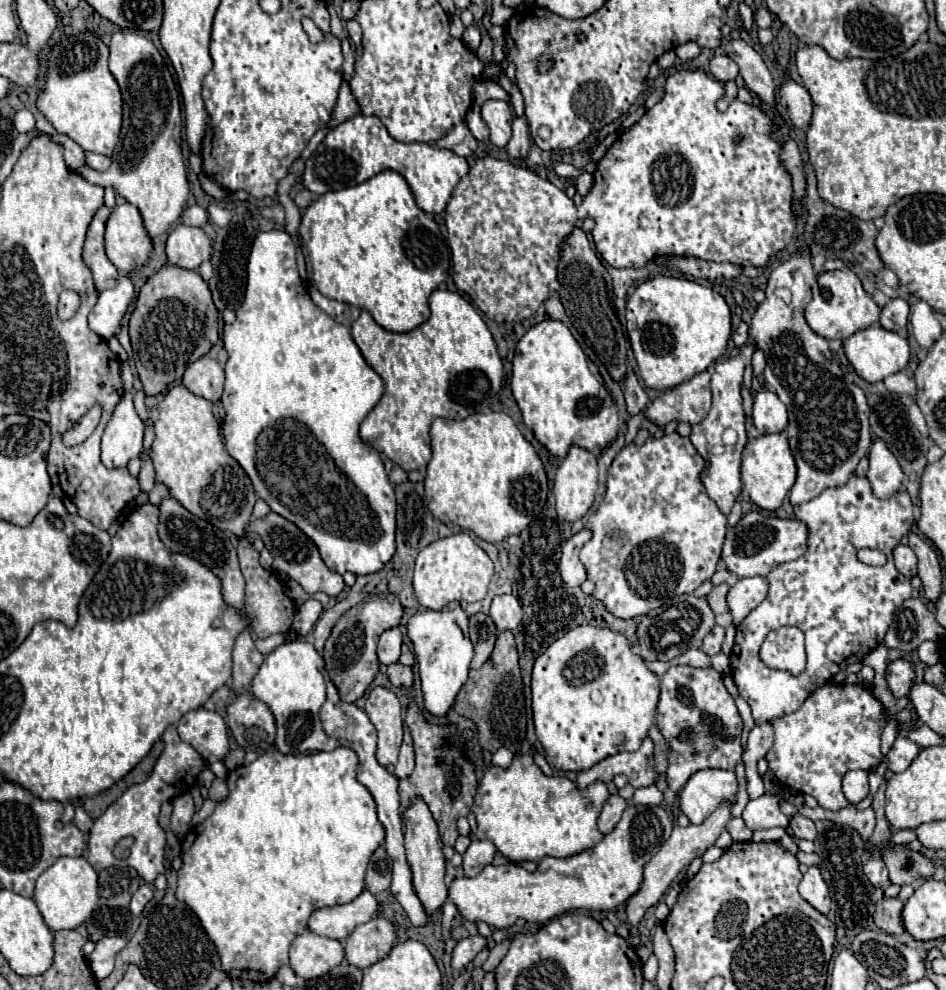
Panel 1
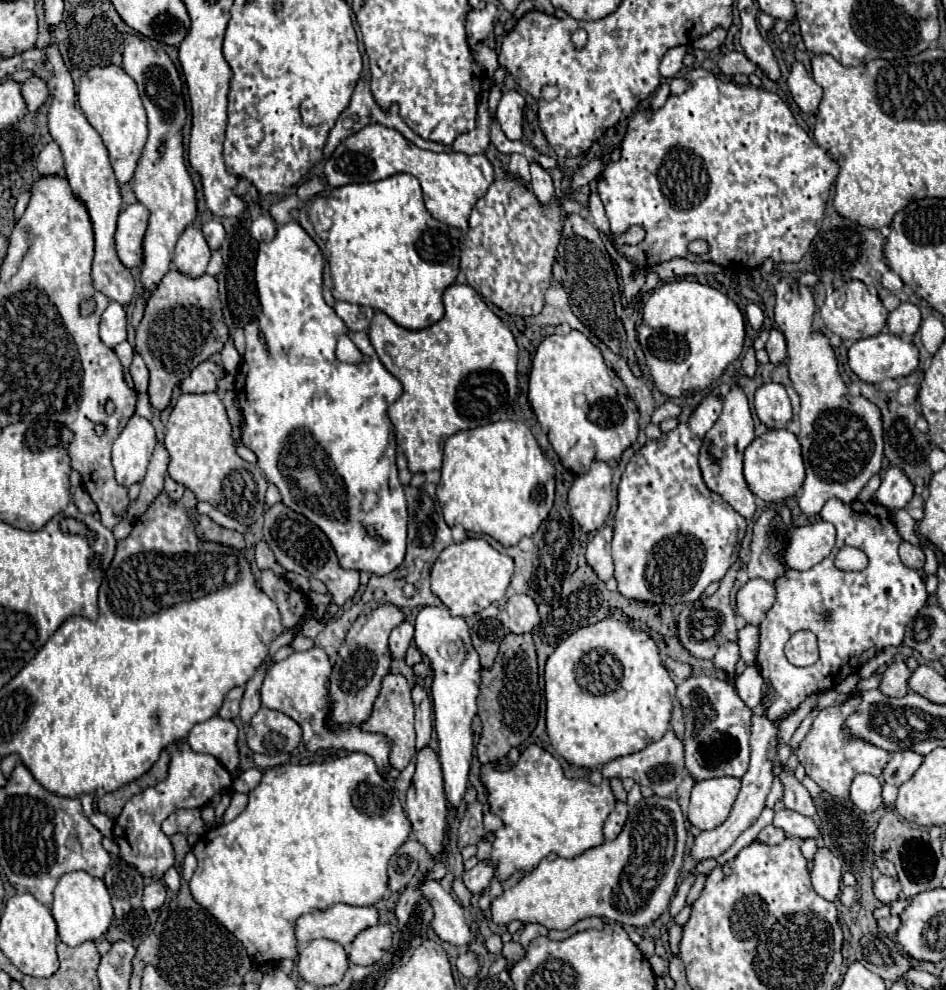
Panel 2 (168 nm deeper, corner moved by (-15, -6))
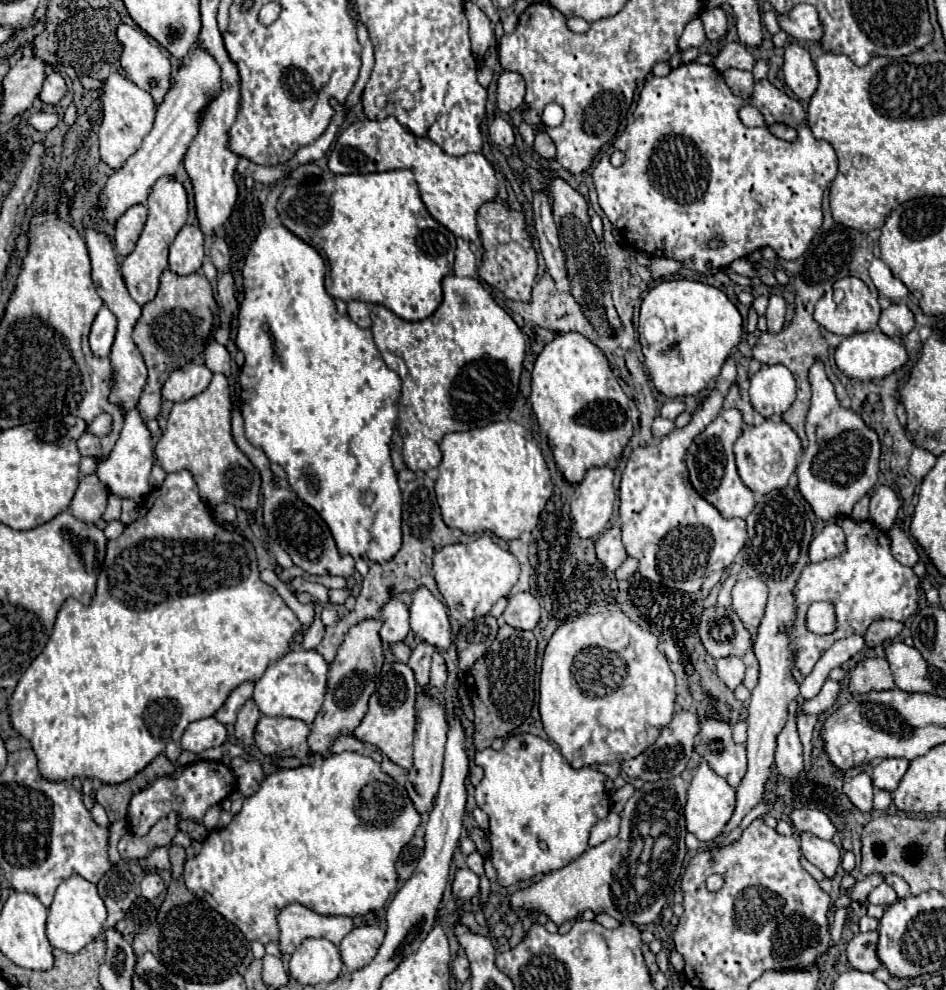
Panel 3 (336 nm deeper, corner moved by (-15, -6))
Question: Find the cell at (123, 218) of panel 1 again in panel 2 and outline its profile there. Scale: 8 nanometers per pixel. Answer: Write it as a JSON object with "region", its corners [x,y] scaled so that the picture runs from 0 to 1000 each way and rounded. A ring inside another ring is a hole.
{"region":[[[142,205],[125,219],[123,254],[127,264],[135,270],[148,270],[152,264],[152,235],[156,231],[156,211],[150,205]]]}

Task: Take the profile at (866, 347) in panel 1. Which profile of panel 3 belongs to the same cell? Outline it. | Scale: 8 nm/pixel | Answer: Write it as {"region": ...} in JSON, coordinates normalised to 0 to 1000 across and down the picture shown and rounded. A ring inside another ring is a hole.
{"region":[[[924,332],[924,334],[903,336],[899,340],[892,340],[890,346],[882,355],[882,365],[884,365],[884,371],[894,381],[920,385],[920,383],[932,383],[932,381],[941,379],[943,375],[951,373],[960,365],[960,359],[958,359],[958,353],[951,344],[945,344],[943,340],[934,338],[930,332]]]}

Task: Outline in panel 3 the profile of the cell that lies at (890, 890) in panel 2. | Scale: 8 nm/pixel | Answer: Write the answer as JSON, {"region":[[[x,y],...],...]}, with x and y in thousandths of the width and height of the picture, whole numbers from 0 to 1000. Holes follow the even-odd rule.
{"region":[[[932,892],[932,894],[928,894],[928,896],[918,904],[918,910],[920,910],[922,914],[939,916],[939,914],[947,912],[947,910],[949,910],[949,906],[947,906],[945,898],[943,898],[939,892]]]}

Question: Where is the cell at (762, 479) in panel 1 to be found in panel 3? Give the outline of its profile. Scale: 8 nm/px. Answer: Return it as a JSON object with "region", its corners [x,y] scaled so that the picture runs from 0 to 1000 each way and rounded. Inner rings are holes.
{"region":[[[810,423],[803,429],[789,431],[776,447],[780,480],[784,488],[797,498],[814,498],[818,494],[831,492],[835,480],[844,472],[846,458],[848,458],[848,449],[844,439],[827,423]]]}

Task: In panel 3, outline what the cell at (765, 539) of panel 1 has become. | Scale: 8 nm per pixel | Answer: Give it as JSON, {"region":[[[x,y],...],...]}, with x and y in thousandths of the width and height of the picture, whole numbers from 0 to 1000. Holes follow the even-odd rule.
{"region":[[[877,528],[873,530],[856,548],[856,567],[871,567],[871,565],[882,565],[884,561],[892,559],[892,536],[884,530]]]}

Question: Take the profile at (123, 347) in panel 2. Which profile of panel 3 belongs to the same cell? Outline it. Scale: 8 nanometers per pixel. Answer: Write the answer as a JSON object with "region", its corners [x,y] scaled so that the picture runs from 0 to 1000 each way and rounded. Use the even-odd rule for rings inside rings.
{"region":[[[140,413],[140,415],[135,415],[135,419],[131,423],[131,431],[129,431],[129,437],[127,437],[121,454],[116,456],[114,464],[106,466],[101,480],[106,482],[106,486],[112,490],[112,494],[118,500],[123,500],[127,504],[142,504],[144,508],[150,508],[154,504],[154,500],[159,498],[156,482],[159,482],[161,470],[163,470],[163,456],[161,456],[159,435],[152,429],[146,415]]]}

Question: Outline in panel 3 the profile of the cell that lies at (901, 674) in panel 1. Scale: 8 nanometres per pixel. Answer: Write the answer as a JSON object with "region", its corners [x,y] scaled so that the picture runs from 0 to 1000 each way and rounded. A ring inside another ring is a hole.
{"region":[[[915,664],[899,676],[896,698],[901,702],[909,702],[918,698],[934,698],[934,696],[945,696],[945,694],[947,694],[945,684],[941,680],[937,666]]]}

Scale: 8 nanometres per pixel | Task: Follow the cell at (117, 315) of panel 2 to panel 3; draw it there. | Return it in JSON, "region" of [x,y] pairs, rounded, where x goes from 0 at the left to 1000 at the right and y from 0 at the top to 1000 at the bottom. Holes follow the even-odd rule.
{"region":[[[106,310],[97,334],[95,334],[95,353],[99,361],[114,361],[118,353],[118,342],[123,338],[123,320],[114,310]]]}

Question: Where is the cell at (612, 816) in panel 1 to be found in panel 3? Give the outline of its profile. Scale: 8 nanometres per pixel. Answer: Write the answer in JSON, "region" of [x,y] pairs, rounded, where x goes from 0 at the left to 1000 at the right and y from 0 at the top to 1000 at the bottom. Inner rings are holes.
{"region":[[[645,819],[643,825],[634,827],[634,829],[626,835],[622,854],[624,854],[624,856],[630,856],[630,854],[638,852],[641,847],[651,845],[651,843],[653,843],[653,837],[655,837],[655,823],[649,821],[649,819]]]}

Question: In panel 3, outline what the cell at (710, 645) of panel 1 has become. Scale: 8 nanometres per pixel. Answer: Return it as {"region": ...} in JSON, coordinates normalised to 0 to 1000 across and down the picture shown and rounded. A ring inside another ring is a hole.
{"region":[[[765,664],[757,668],[757,678],[759,678],[759,684],[767,690],[767,694],[776,698],[780,692],[784,692],[789,674],[782,664]]]}

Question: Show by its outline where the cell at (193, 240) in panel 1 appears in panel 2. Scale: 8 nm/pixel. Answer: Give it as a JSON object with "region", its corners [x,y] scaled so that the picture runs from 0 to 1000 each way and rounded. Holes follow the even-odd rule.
{"region":[[[197,229],[186,245],[184,256],[184,268],[192,278],[199,280],[211,280],[218,276],[218,268],[222,264],[222,249],[207,229]]]}

